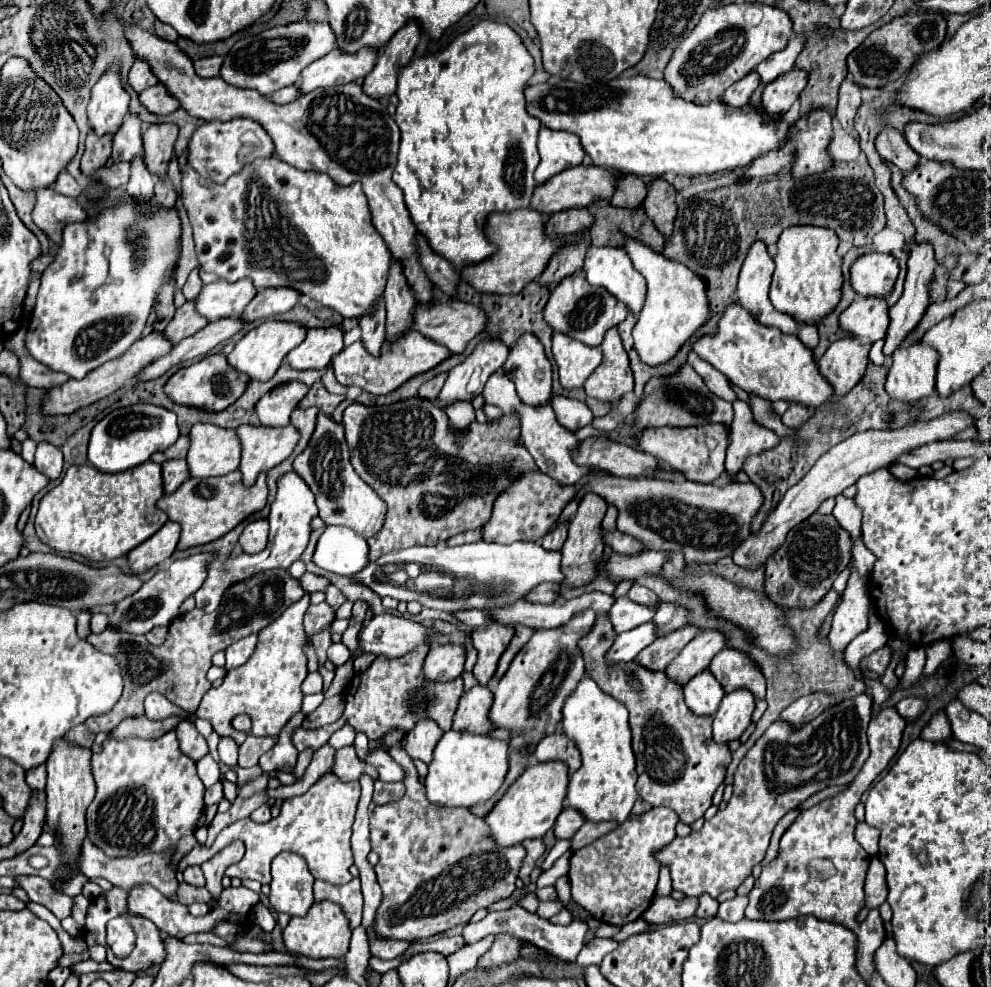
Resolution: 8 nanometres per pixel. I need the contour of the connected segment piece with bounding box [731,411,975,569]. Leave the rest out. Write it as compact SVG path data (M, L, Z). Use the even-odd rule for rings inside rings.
M961 411L955 413L945 413L937 419L925 421L925 423L915 423L915 425L907 425L903 429L895 429L895 431L863 431L863 433L855 433L853 437L841 441L839 445L835 445L833 449L829 449L823 457L819 457L819 461L811 467L811 471L799 481L799 485L791 487L785 497L781 499L781 503L767 515L761 531L751 533L735 551L733 551L733 563L739 567L747 567L747 569L759 569L763 567L769 557L779 549L779 545L785 541L787 533L799 525L801 521L805 521L809 515L813 515L819 507L819 511L823 515L829 515L833 511L835 499L839 493L843 493L847 487L855 485L859 477L873 473L875 469L881 469L889 463L893 463L901 453L907 453L909 449L915 449L919 445L931 443L931 441L943 441L943 439L951 439L955 433L967 429L969 425L973 425L975 421Z

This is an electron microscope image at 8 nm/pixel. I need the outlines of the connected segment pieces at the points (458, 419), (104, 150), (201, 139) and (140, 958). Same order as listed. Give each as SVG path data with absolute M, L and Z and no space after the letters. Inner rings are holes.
M457 401L449 405L445 411L449 417L449 425L453 425L453 429L465 431L475 421L475 409L469 401Z
M89 133L87 141L85 141L85 153L81 159L81 173L85 177L93 177L93 173L101 167L105 167L105 163L111 157L111 139L109 135L97 137L95 133Z
M237 117L231 121L211 121L211 123L203 123L201 127L195 129L193 137L189 139L187 145L187 163L201 175L201 185L207 185L207 179L211 179L217 185L223 185L231 175L241 171L241 165L237 161L237 151L241 149L241 135L245 131L253 131L257 135L257 139L261 141L259 151L255 151L251 155L251 159L255 157L271 157L273 155L273 141L267 135L267 131L260 124L247 119L247 117Z
M131 917L131 925L137 933L137 945L127 959L119 959L109 953L109 963L121 971L145 971L151 965L161 965L165 959L165 945L159 929L143 917Z

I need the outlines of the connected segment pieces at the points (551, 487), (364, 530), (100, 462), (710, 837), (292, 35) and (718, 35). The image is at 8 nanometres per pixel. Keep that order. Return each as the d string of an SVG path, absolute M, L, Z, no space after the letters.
M525 471L517 481L513 481L497 503L493 505L491 519L483 525L483 541L513 543L513 541L541 541L549 527L557 521L563 507L569 503L569 497L579 493L581 487L561 487L557 481L551 481L541 471Z
M319 413L317 427L309 441L309 447L295 459L293 469L313 491L315 503L319 507L319 517L325 521L325 525L351 527L365 539L369 539L377 531L381 531L387 505L353 471L351 461L349 461L349 447L345 443L345 435L343 435L343 425L339 425L331 417L325 417L323 413Z
M137 403L129 407L121 407L111 411L105 419L101 419L93 431L89 441L89 463L103 473L119 473L133 469L145 463L155 451L165 451L179 437L177 415L165 407L151 403Z
M867 693L857 695L853 699L843 701L841 705L825 709L811 723L805 723L799 731L791 731L787 723L775 721L755 741L755 745L739 763L733 781L733 797L727 803L727 807L723 811L717 811L713 819L705 821L705 825L699 831L691 831L687 837L675 837L663 851L657 853L659 863L669 865L671 869L673 889L681 891L687 897L699 897L703 893L709 893L713 899L717 899L717 895L727 889L735 891L745 881L745 877L751 875L753 867L763 861L765 851L769 847L771 831L787 811L795 809L801 801L825 787L851 783L853 777L861 771L865 759L869 757L865 731L871 721L871 705L873 699Z
M297 21L283 27L271 27L261 31L259 35L247 35L231 47L221 67L221 79L241 89L255 89L261 95L271 95L281 87L295 85L301 71L325 53L329 53L333 47L335 33L327 23Z
M729 3L723 7L707 9L703 13L695 29L675 49L669 65L665 67L663 79L669 83L677 97L693 101L697 105L715 101L721 95L721 101L725 101L725 105L729 107L745 107L749 103L751 93L759 87L759 79L753 69L771 53L785 49L785 45L793 37L791 19L777 7L757 3L757 7L761 9L761 21L745 23L745 9L749 5L751 3Z

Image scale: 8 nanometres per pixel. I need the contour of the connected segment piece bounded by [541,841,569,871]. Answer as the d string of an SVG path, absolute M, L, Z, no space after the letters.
M557 841L555 845L553 845L553 849L547 853L547 859L541 863L541 871L547 871L563 853L567 853L569 851L569 841Z

